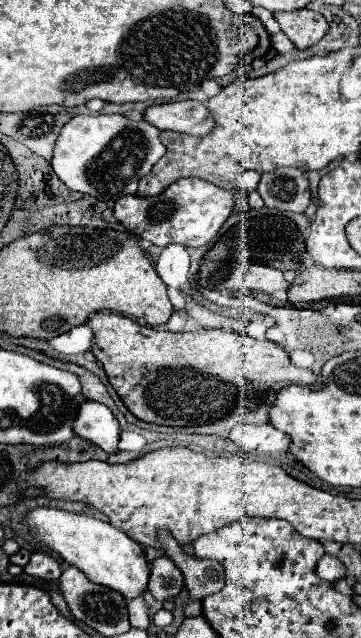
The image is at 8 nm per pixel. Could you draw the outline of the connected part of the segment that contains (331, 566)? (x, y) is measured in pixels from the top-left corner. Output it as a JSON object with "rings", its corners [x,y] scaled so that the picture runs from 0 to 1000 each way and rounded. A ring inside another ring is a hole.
{"rings":[[[900,868],[895,875],[884,875],[884,884],[873,887],[873,900],[906,912],[922,912],[956,906],[956,887],[934,875]]]}

